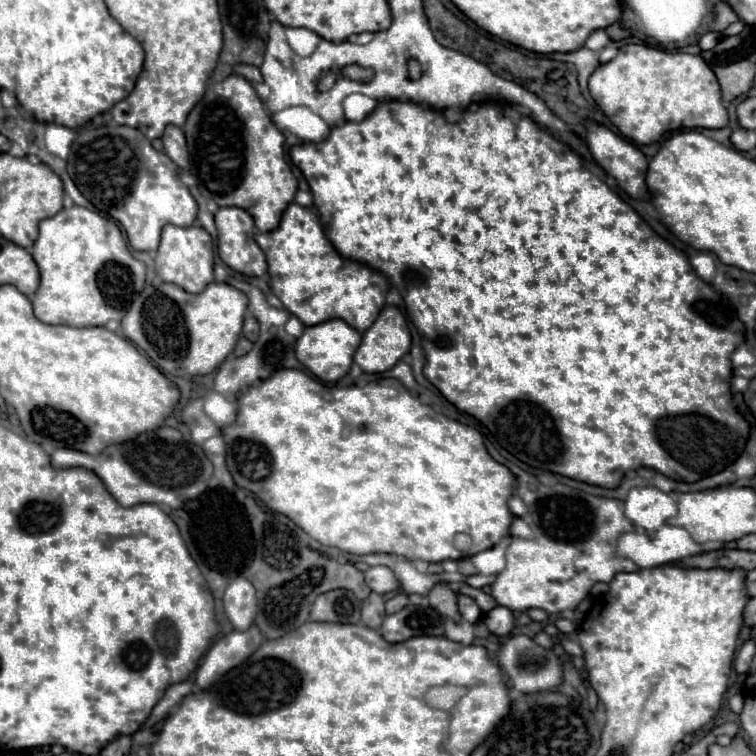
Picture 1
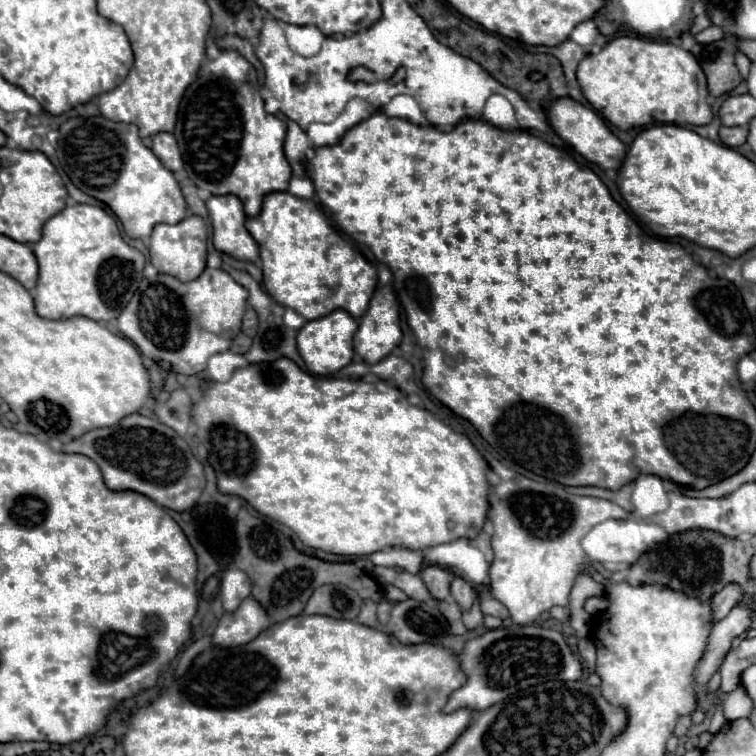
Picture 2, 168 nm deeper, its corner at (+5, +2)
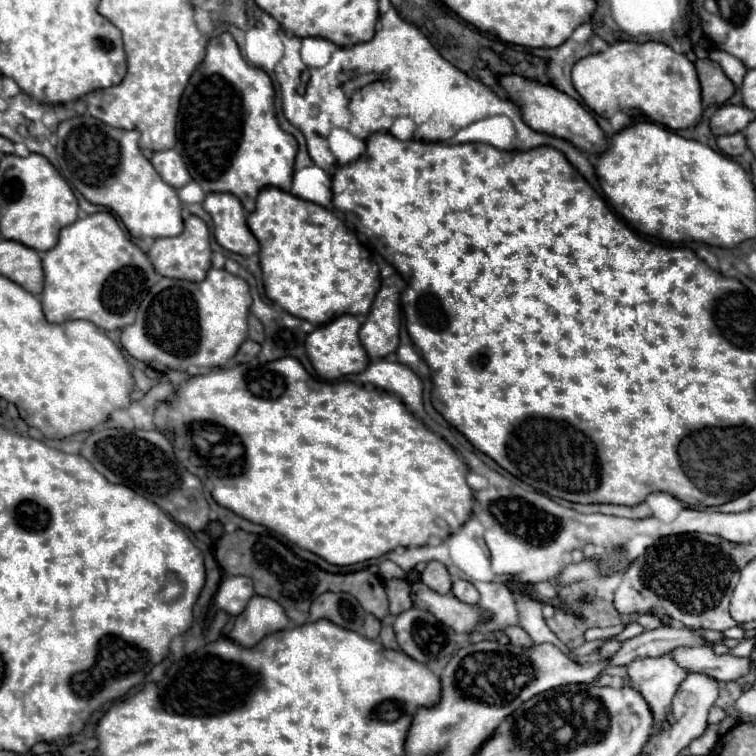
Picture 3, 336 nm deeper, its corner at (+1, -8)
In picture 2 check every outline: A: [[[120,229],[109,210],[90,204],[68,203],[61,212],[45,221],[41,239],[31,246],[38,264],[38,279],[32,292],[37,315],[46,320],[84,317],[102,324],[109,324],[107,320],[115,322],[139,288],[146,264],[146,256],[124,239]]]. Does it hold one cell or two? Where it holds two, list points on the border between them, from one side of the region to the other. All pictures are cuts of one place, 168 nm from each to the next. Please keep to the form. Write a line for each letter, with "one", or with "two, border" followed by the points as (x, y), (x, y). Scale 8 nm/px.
A: one

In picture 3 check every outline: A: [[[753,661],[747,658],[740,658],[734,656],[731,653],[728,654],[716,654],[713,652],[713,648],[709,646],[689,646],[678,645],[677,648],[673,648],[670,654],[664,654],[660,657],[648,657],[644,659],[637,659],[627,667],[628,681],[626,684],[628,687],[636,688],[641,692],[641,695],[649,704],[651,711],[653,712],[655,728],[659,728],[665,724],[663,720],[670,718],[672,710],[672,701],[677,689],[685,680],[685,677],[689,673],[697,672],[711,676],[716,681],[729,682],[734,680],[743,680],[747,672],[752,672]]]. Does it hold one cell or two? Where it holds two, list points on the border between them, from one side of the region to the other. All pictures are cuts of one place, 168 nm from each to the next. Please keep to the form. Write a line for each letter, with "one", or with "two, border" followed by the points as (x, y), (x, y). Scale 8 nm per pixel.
A: two, border (669, 655), (680, 667), (690, 672)

